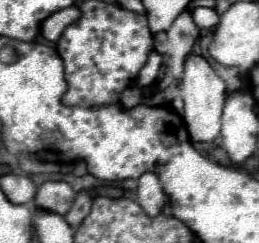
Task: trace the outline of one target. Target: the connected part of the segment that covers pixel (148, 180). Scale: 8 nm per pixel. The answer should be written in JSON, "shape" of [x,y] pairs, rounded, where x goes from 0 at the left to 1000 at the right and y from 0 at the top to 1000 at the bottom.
{"shape":[[[568,708],[537,733],[537,815],[529,831],[591,889],[583,856],[598,848],[629,848],[629,798],[622,798],[622,757],[614,733],[591,708]]]}

